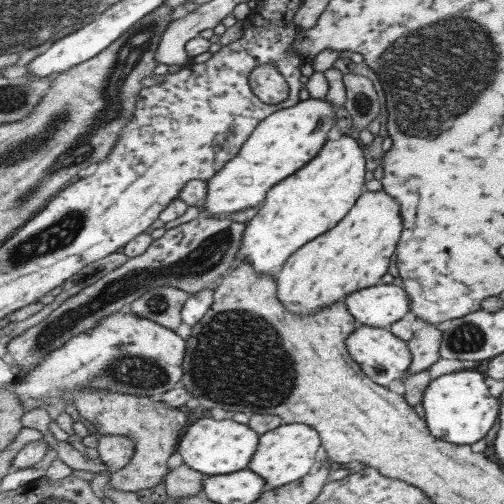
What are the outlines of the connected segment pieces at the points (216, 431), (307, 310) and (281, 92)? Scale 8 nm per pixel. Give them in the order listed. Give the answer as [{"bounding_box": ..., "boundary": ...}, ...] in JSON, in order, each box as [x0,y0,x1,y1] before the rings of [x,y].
[{"bounding_box":[179,418,261,476],"boundary":[[[201,418],[193,423],[179,444],[179,453],[184,465],[203,472],[207,476],[231,475],[249,469],[251,460],[258,452],[261,436],[250,425],[233,420]]]},{"bounding_box":[276,189,401,316],"boundary":[[[364,189],[359,195],[359,204],[351,208],[351,216],[343,220],[343,224],[335,224],[335,228],[324,232],[318,238],[310,240],[307,248],[299,247],[299,252],[290,256],[289,262],[276,273],[279,299],[286,304],[295,315],[309,316],[331,303],[343,300],[353,291],[361,290],[379,283],[379,279],[387,272],[391,254],[396,248],[401,233],[399,205],[382,190],[368,191]]]},{"bounding_box":[251,63,290,105],"boundary":[[[277,63],[261,64],[251,72],[251,88],[255,94],[267,105],[278,105],[290,95],[287,82],[283,79]]]}]

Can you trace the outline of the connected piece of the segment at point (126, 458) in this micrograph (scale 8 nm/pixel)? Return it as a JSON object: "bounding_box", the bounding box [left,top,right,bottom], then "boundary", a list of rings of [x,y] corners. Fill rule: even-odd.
{"bounding_box":[98,435,136,473],"boundary":[[[104,435],[98,439],[98,453],[101,461],[106,464],[111,473],[115,473],[117,470],[123,469],[126,465],[131,463],[136,452],[136,443],[132,438],[128,438],[126,435]]]}

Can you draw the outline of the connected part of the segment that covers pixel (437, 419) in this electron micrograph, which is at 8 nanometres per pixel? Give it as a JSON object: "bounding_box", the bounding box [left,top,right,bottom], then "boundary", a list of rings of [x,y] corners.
{"bounding_box":[420,370,499,446],"boundary":[[[475,370],[450,372],[431,379],[420,402],[429,433],[435,439],[459,446],[483,439],[499,414],[497,398],[489,394],[483,375]]]}

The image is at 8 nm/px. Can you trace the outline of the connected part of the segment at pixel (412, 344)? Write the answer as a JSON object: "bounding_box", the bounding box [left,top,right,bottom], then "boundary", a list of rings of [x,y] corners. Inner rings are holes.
{"bounding_box":[406,323,441,377],"boundary":[[[424,323],[419,330],[413,332],[406,342],[411,354],[406,377],[429,368],[440,357],[439,341],[441,341],[441,330],[435,325]]]}

